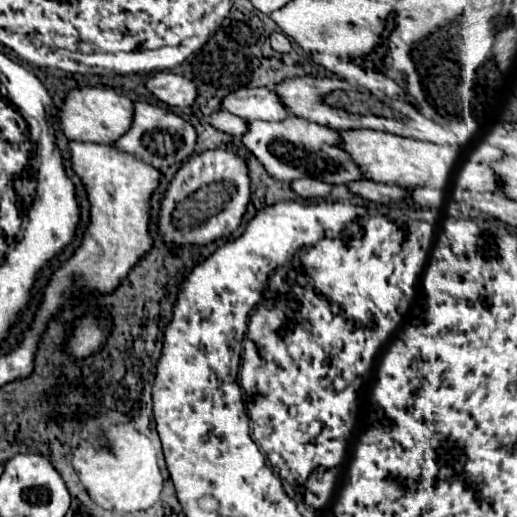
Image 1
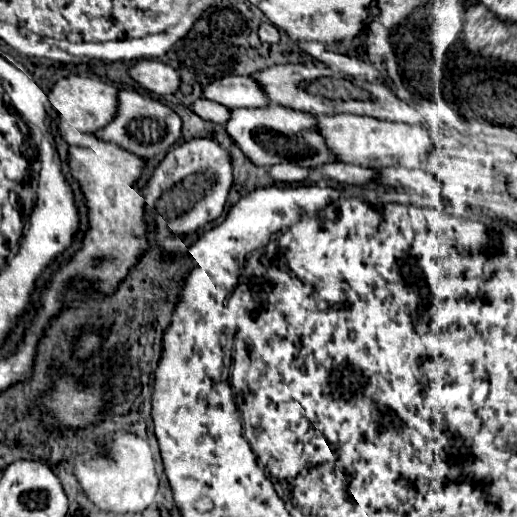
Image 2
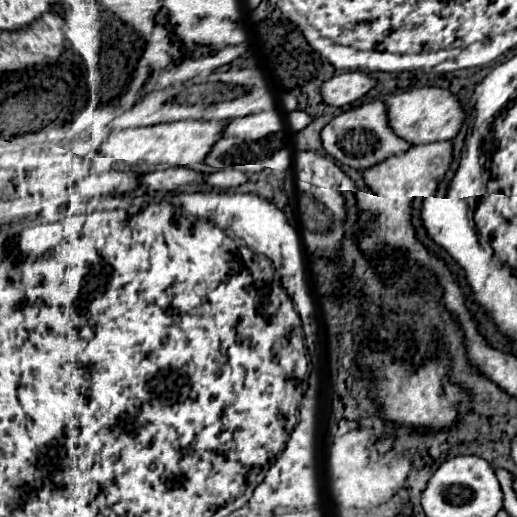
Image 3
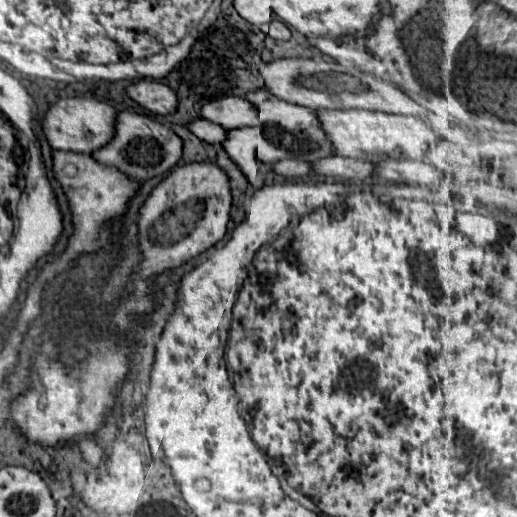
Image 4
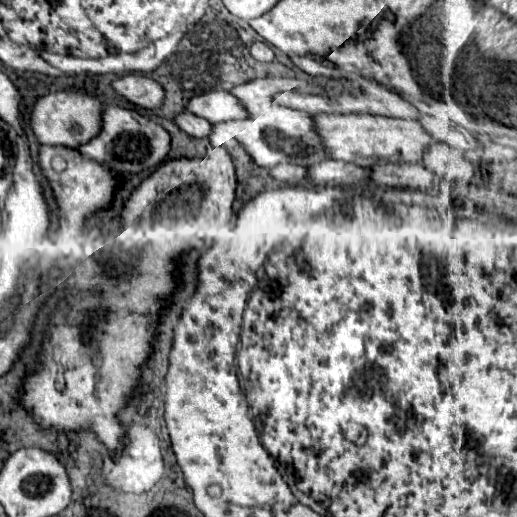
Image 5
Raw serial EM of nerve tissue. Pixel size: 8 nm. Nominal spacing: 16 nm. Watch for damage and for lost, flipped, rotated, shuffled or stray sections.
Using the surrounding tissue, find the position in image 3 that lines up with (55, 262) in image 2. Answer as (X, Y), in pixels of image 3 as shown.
(442, 256)

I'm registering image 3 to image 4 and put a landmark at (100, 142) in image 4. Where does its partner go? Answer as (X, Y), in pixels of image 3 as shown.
(406, 132)

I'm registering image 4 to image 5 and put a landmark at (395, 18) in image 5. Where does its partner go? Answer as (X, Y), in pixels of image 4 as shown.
(395, 13)

